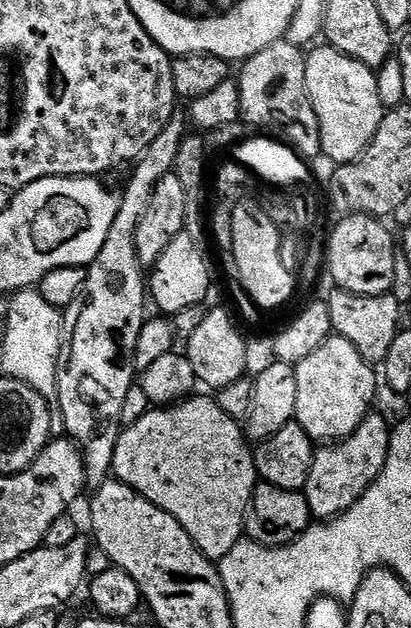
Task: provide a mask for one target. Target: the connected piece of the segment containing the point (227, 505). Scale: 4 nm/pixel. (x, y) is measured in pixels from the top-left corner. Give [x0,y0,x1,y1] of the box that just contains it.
[112,396,258,560]

